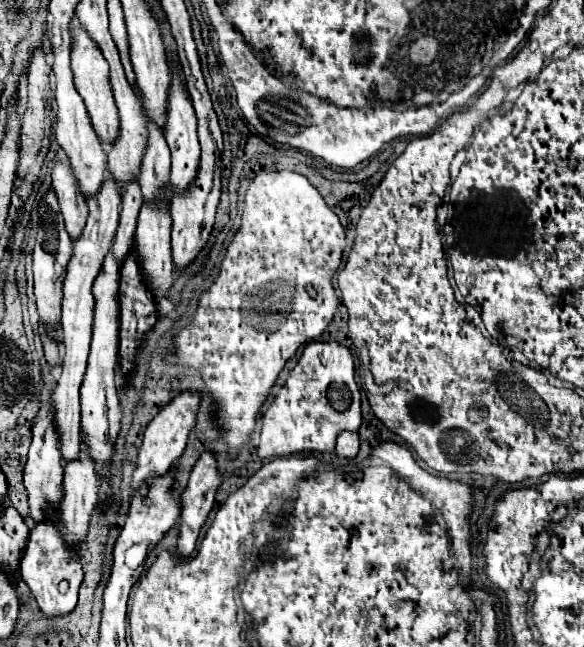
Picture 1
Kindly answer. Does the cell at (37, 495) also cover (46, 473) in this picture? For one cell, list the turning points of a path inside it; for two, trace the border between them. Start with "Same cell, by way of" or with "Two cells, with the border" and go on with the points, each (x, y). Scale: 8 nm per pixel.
Same cell, by way of (33, 490)

